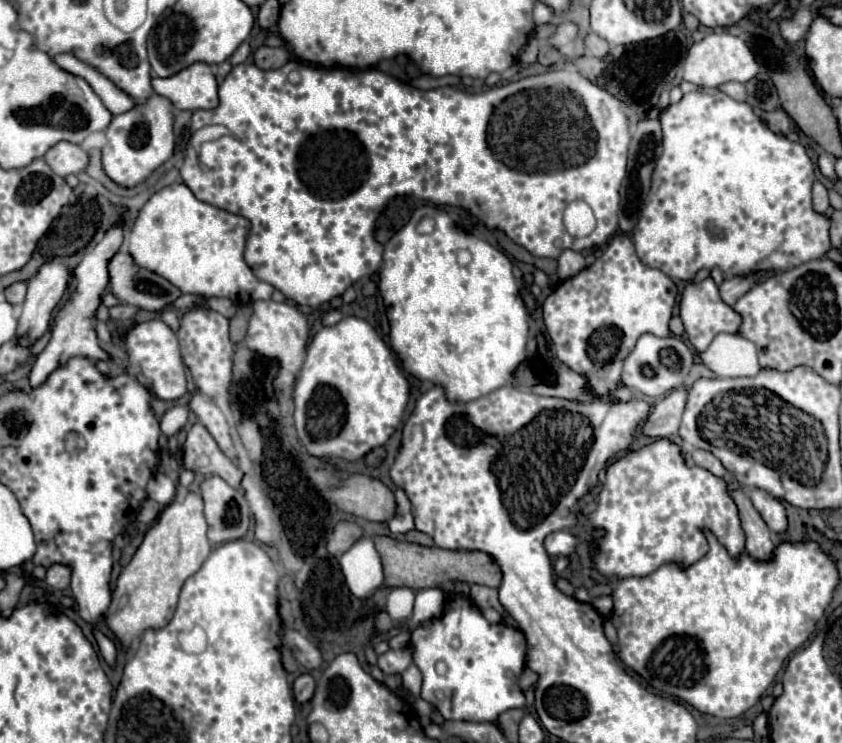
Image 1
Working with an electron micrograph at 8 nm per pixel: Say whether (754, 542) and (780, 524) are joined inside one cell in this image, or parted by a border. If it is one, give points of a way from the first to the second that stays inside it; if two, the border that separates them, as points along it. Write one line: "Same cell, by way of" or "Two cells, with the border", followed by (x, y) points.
Two cells, with the border (747, 490), (753, 506), (759, 511), (761, 518), (763, 518), (765, 524), (767, 524), (769, 530), (774, 535)

